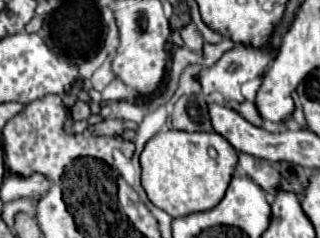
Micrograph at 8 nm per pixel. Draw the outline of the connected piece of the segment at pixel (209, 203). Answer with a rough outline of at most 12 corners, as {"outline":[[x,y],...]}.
{"outline":[[159,131],[143,189],[173,219],[213,209],[237,167],[219,133]]}

